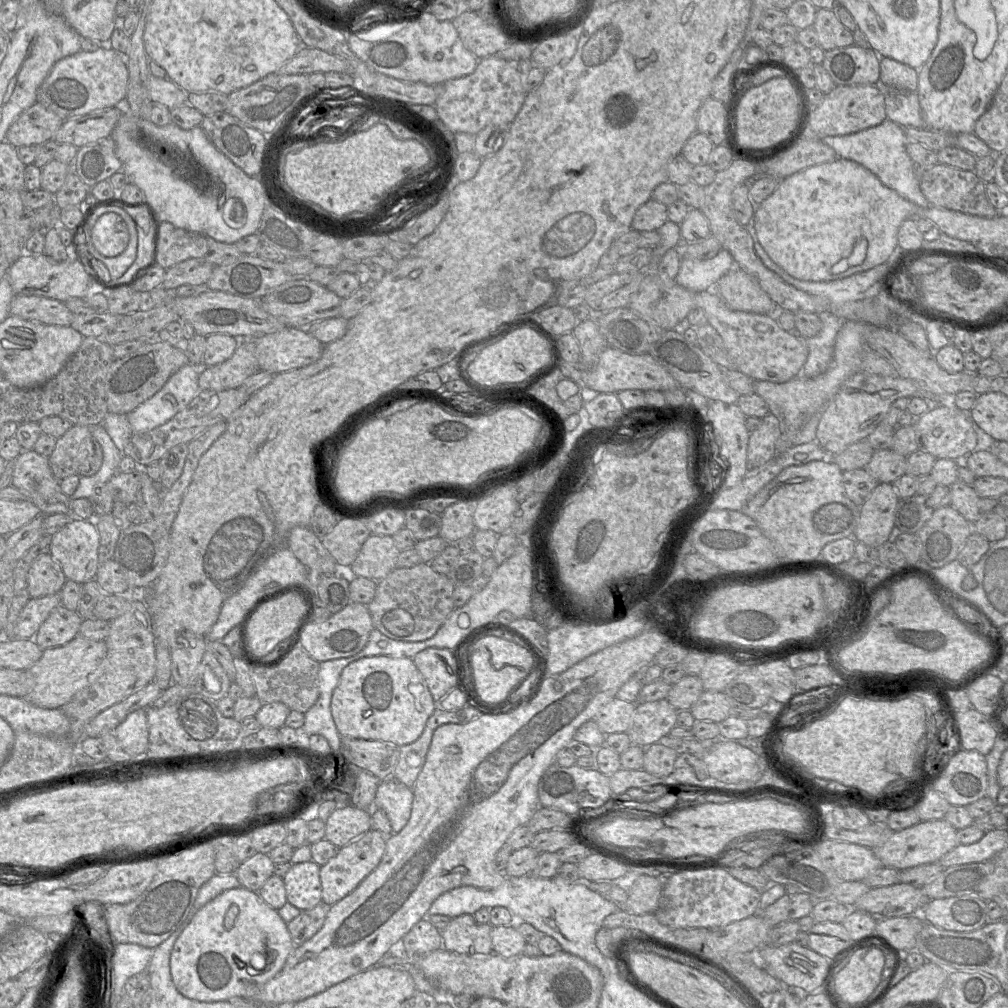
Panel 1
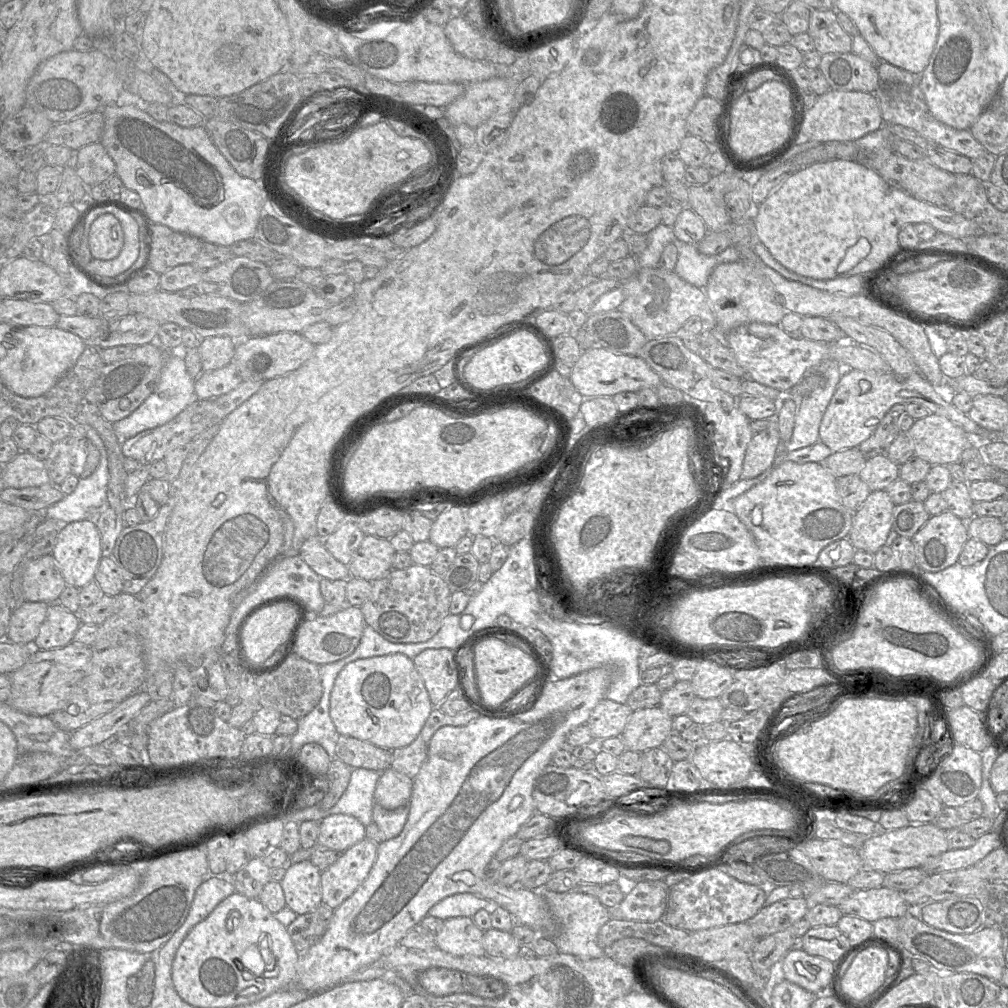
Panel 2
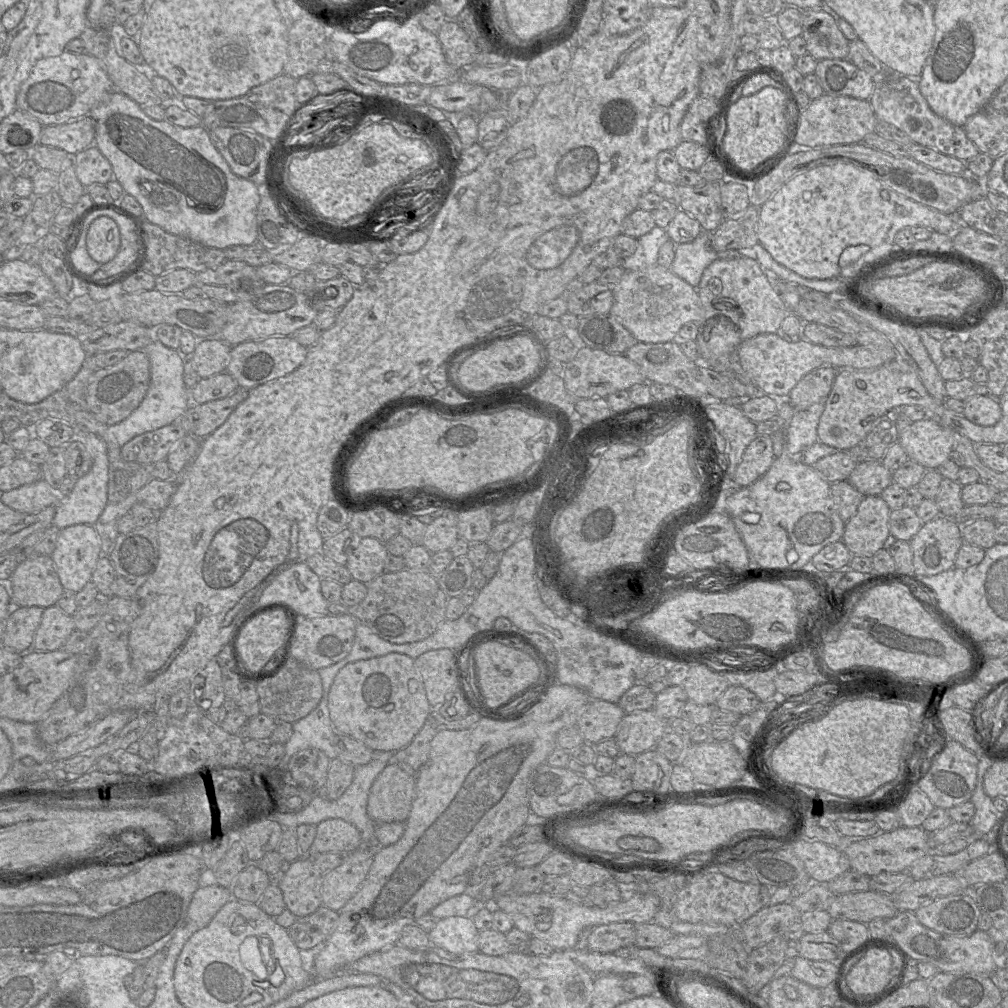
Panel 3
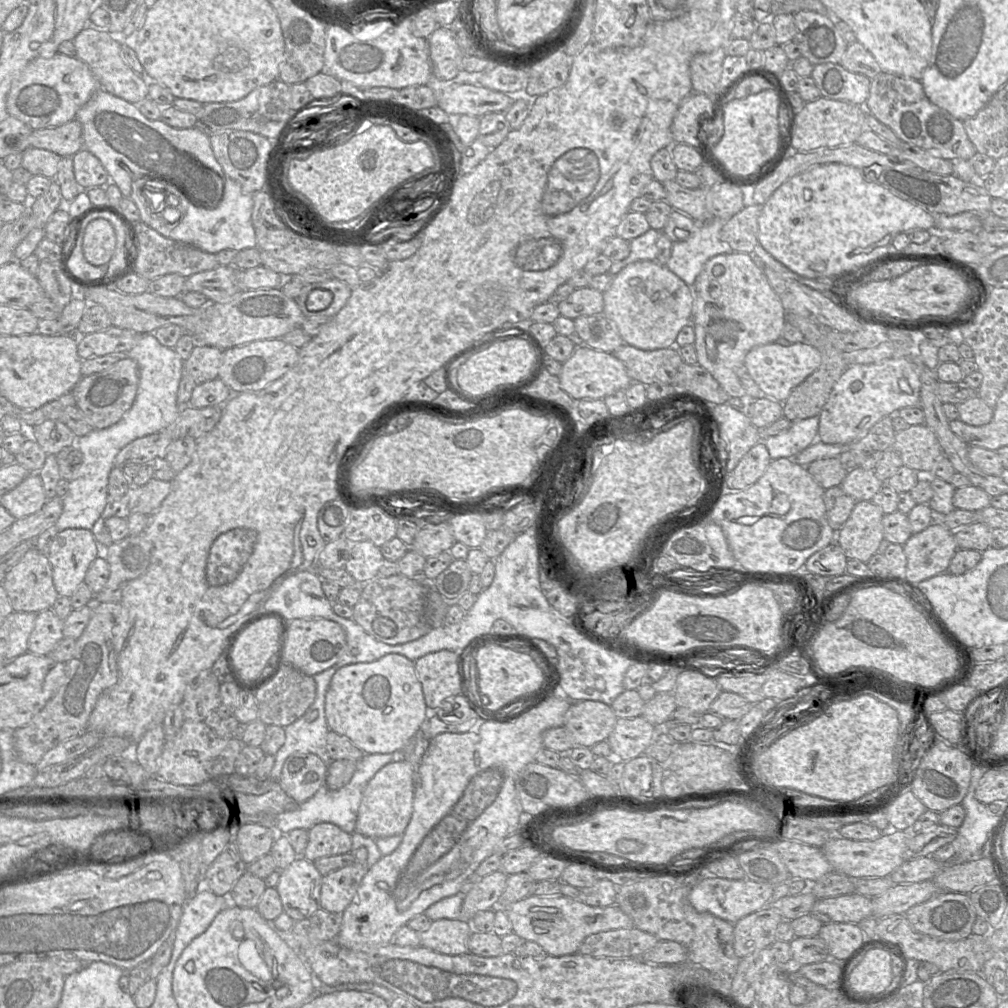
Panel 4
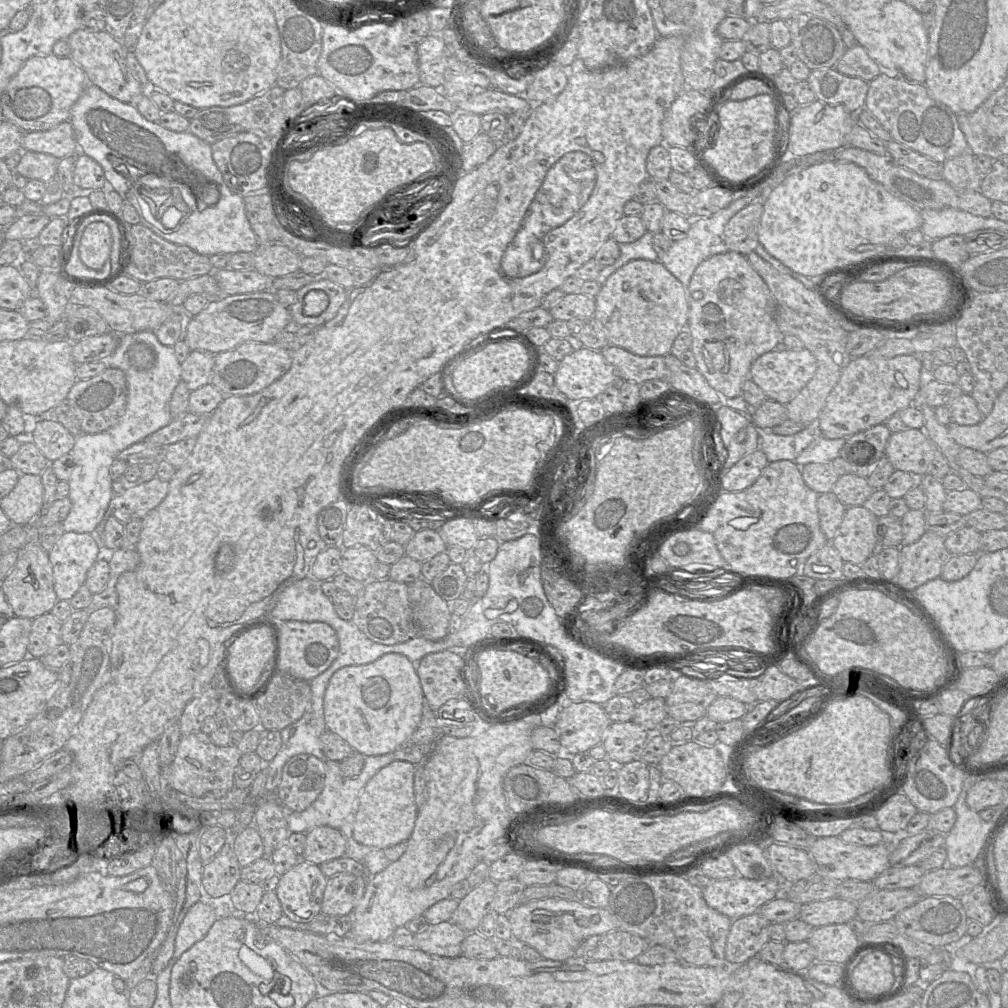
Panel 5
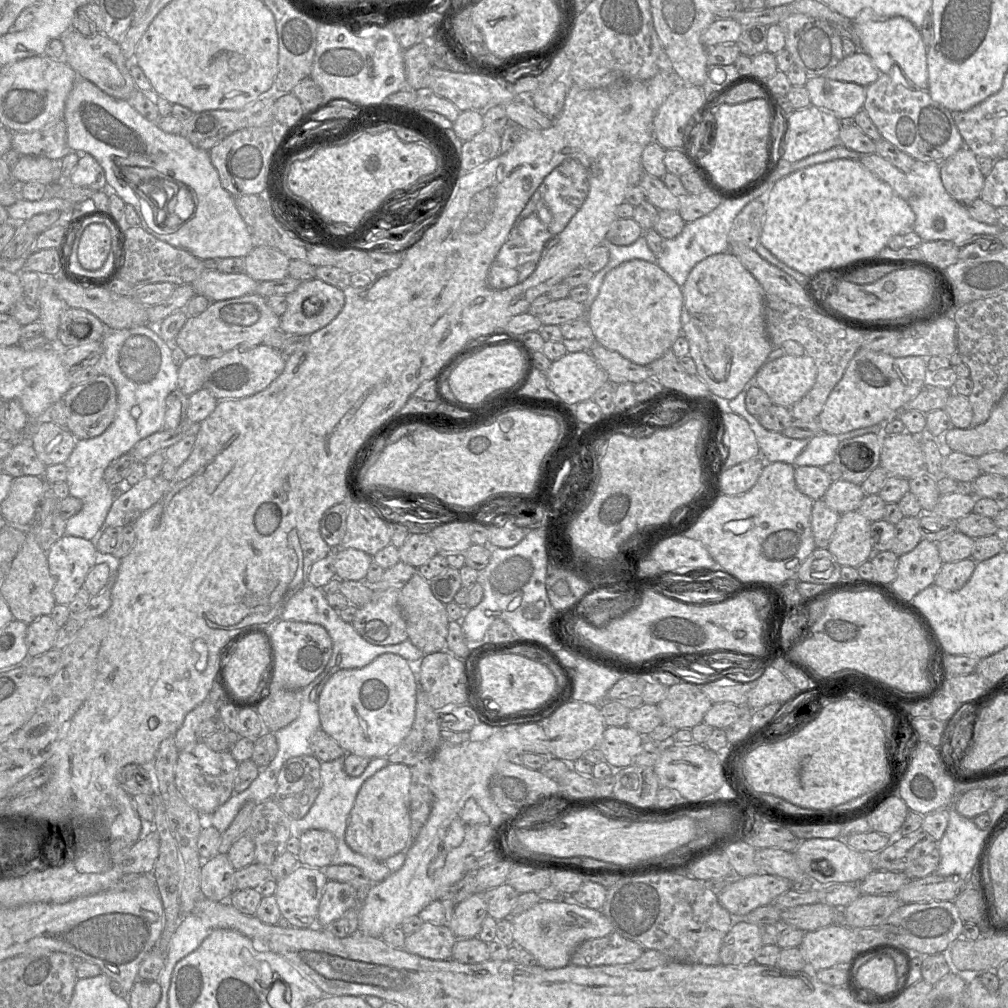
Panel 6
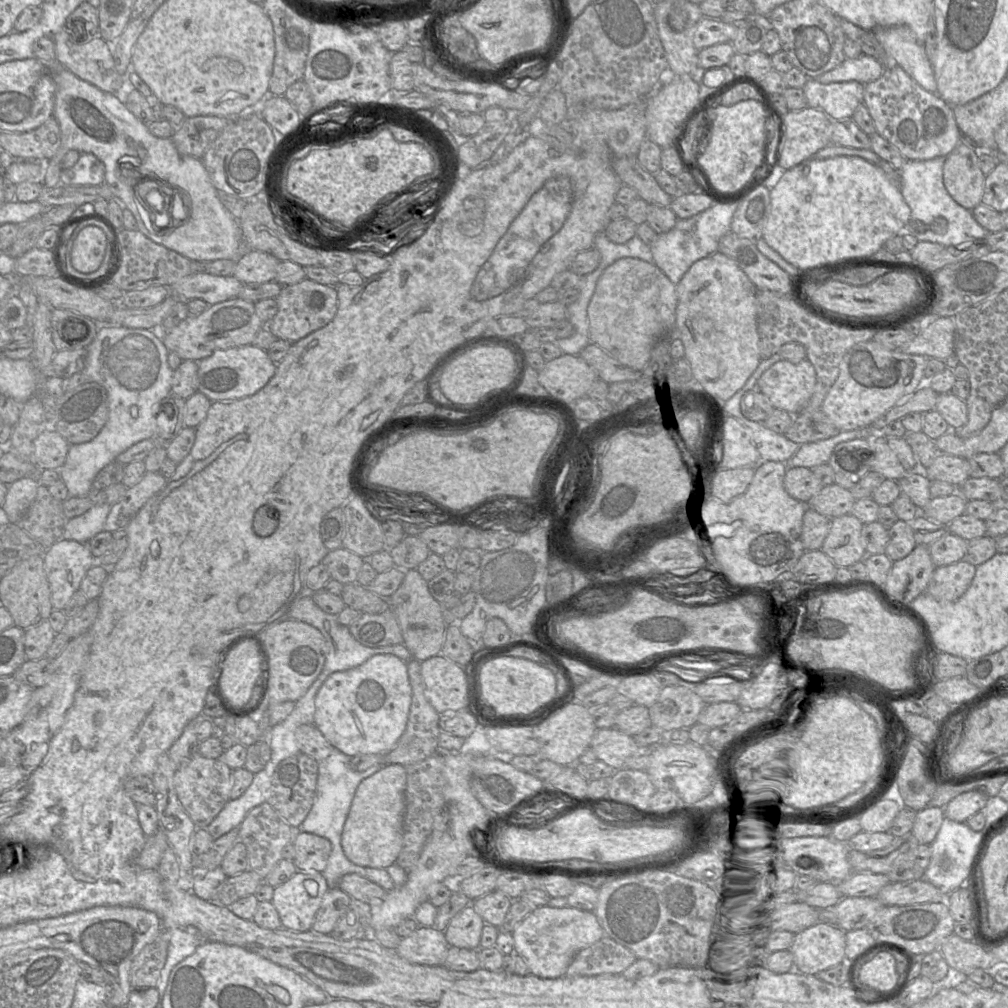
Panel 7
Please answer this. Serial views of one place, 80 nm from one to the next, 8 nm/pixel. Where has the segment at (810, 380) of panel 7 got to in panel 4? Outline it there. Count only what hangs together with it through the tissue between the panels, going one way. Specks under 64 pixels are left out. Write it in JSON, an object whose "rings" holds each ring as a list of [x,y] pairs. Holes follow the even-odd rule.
{"rings":[[[776,342],[760,345],[751,349],[744,359],[747,372],[762,394],[780,403],[785,402],[791,392],[815,372],[820,364],[820,352],[807,342],[792,343],[789,346],[782,346]]]}

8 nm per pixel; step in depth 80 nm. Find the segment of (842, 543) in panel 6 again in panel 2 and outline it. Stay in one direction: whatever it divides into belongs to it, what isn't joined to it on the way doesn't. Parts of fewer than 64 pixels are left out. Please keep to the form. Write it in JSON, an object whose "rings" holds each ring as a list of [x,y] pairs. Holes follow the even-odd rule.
{"rings":[[[885,490],[871,491],[862,506],[855,511],[848,539],[856,550],[864,550],[875,554],[885,545],[892,529],[892,512],[894,504]]]}

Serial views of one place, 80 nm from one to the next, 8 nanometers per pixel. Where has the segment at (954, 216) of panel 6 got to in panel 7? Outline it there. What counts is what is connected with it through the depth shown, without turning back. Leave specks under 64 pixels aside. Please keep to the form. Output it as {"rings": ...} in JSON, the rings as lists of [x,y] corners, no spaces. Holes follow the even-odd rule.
{"rings":[[[936,157],[930,160],[907,160],[898,172],[898,186],[907,205],[911,217],[901,235],[910,234],[918,241],[942,244],[945,247],[965,244],[971,240],[985,239],[990,234],[980,226],[972,212],[960,206],[947,192],[943,183],[943,165],[946,157]],[[936,218],[947,220],[946,232],[939,234],[933,230]]]}

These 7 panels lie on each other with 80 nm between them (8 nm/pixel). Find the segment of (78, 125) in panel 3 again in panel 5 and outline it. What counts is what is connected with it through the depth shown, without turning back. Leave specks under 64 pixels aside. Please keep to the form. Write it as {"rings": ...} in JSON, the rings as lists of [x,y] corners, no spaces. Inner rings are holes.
{"rings":[[[65,121],[47,131],[25,132],[21,149],[53,155],[62,159],[67,155],[81,154],[70,121]]]}

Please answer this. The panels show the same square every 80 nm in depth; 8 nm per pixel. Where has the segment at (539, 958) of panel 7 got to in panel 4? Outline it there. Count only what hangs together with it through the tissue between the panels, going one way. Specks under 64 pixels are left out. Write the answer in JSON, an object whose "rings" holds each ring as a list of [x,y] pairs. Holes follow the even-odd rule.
{"rings":[[[530,895],[501,908],[505,910],[514,933],[526,941],[536,942],[551,956],[577,953],[584,939],[591,934],[634,927],[632,919],[616,904],[595,907],[563,895]]]}

